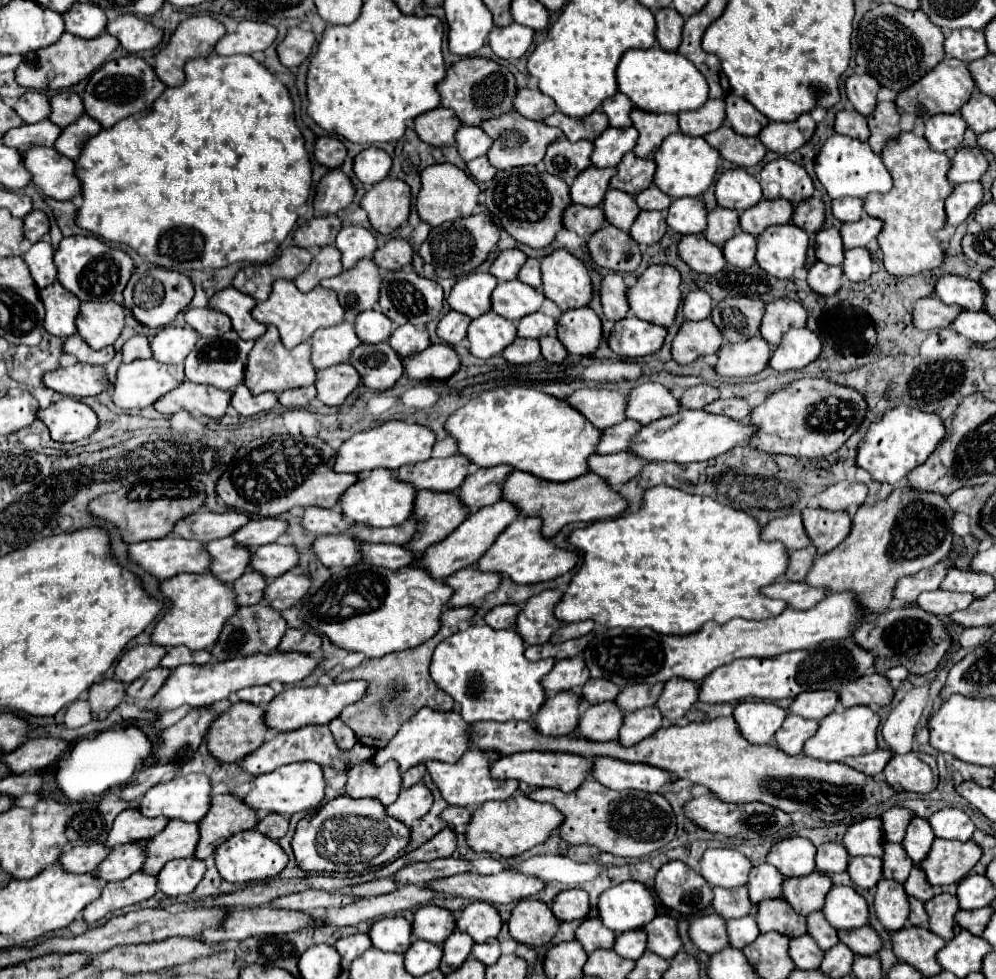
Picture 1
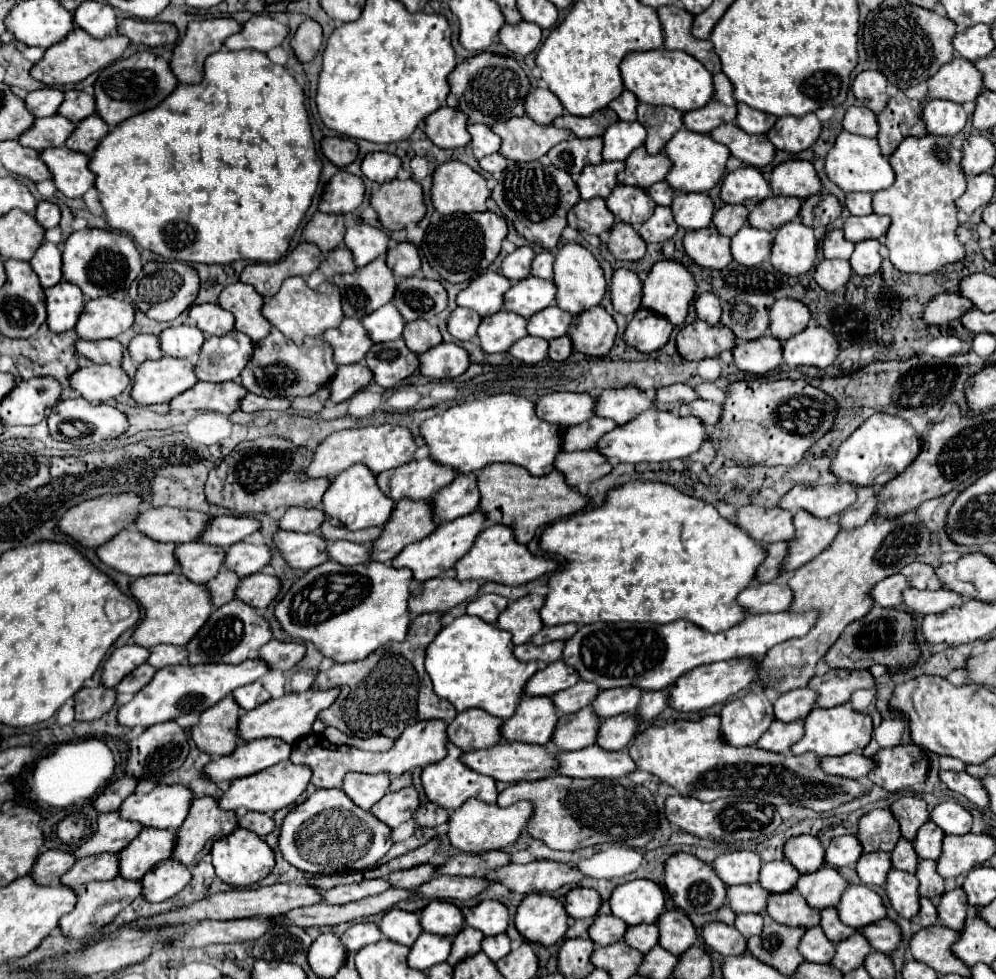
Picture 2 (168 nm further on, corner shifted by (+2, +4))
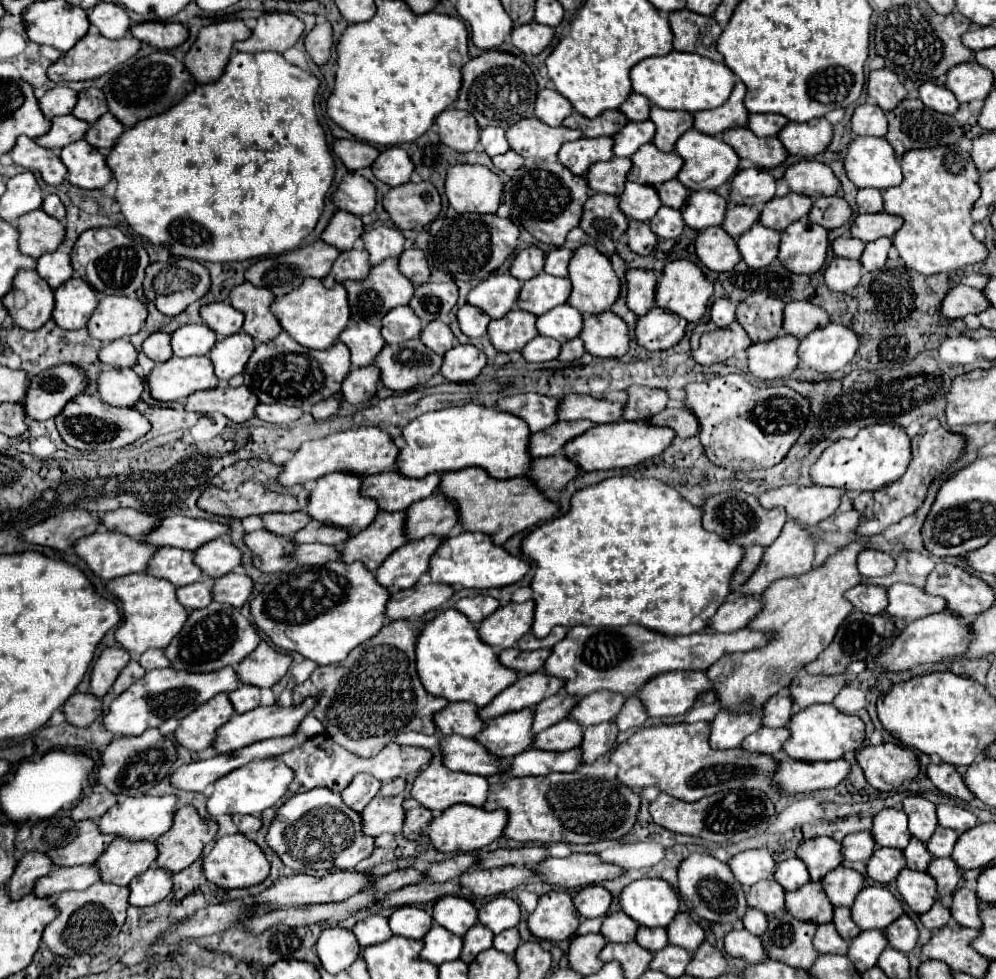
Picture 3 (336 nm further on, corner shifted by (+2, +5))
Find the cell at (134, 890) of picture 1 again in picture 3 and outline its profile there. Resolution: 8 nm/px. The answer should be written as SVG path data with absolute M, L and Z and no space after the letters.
M96 882L94 886L82 890L82 892L62 892L52 902L58 910L58 916L46 926L42 934L42 942L50 952L56 956L72 958L82 952L98 954L106 946L112 946L116 942L116 936L126 920L126 908L128 908L128 888L112 886L104 882Z

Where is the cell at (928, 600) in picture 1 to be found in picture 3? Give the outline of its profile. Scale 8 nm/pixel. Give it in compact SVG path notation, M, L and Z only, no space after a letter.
M892 584L888 590L888 608L886 614L892 618L904 618L904 620L916 620L924 618L928 614L942 612L946 606L944 598L930 596L922 588L916 588L912 584Z

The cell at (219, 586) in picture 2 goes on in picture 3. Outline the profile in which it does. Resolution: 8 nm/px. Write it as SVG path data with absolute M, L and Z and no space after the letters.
M202 580L202 582L194 582L190 586L182 586L176 590L176 598L182 606L194 610L194 608L204 608L212 602L212 584L214 580Z

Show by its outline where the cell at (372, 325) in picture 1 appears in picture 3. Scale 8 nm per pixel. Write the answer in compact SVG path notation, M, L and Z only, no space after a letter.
M398 306L382 318L382 336L388 344L398 344L418 338L420 332L422 332L422 322L414 314L414 310L410 310L410 306Z

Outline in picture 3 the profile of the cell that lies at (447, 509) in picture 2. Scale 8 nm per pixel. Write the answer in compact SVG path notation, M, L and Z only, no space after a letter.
M432 494L422 502L414 502L406 510L406 538L408 540L422 540L426 536L448 538L450 532L458 524L458 512L454 502L446 502L442 494Z

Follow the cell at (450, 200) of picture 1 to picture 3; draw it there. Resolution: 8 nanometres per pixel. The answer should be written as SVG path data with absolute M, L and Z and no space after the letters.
M456 164L448 170L446 196L456 212L494 214L502 198L502 178L486 166Z

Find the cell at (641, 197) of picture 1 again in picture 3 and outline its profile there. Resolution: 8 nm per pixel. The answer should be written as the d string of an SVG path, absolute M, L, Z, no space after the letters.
M676 178L660 184L656 190L658 190L658 196L660 196L662 204L666 204L670 208L676 208L676 210L686 202L686 198L690 194L688 188L682 182L678 182Z

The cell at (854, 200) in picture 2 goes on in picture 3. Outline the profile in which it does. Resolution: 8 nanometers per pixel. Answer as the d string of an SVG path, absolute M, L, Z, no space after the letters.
M862 188L862 190L858 190L856 200L858 200L860 212L880 212L884 208L882 192L876 190L876 188Z

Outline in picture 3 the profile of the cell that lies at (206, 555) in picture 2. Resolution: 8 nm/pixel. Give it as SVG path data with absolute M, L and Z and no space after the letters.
M158 548L156 554L150 558L146 574L164 578L172 582L174 586L186 586L196 582L202 576L202 570L192 562L194 554L188 550L178 550L178 548Z

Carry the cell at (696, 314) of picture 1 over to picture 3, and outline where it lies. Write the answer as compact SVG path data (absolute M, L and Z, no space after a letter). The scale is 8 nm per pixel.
M728 298L716 300L710 308L710 320L720 328L730 326L736 320L736 304L730 302Z

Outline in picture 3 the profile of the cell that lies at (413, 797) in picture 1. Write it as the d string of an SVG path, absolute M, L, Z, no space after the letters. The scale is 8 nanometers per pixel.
M376 796L362 812L362 830L364 834L370 834L372 838L384 834L384 832L402 832L404 824L404 808L402 808L404 798L402 796L392 796L392 798L382 798Z

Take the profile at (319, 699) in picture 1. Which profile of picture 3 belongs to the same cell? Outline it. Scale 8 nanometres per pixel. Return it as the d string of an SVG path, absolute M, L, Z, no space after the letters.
M308 698L306 702L302 702L300 706L290 706L290 708L282 708L278 704L272 704L272 706L258 706L246 714L234 714L222 728L218 728L218 734L214 738L214 750L218 754L228 754L228 752L234 752L234 750L240 750L244 746L250 746L254 742L260 742L260 740L268 740L268 738L274 738L274 736L288 736L288 734L294 734L298 724L302 722L302 718L312 710L312 706L316 704L314 698Z

